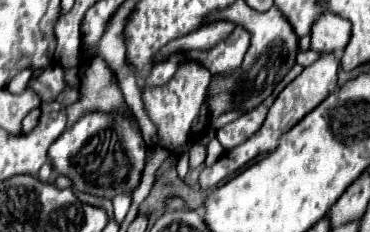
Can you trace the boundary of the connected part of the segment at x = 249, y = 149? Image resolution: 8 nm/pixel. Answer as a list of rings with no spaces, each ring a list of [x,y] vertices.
[[[322,54],[312,66],[304,68],[300,76],[296,76],[280,94],[278,98],[274,100],[272,108],[268,110],[268,116],[262,124],[262,128],[250,136],[244,144],[240,144],[238,148],[232,148],[232,150],[226,150],[220,160],[214,164],[214,166],[206,166],[202,172],[200,172],[200,186],[202,190],[208,190],[208,188],[216,188],[224,178],[232,176],[236,170],[240,170],[242,166],[246,166],[250,160],[254,160],[258,154],[264,154],[264,152],[272,152],[276,146],[278,146],[278,140],[280,136],[290,130],[294,124],[298,124],[310,110],[314,110],[328,94],[332,94],[338,84],[336,84],[336,72],[338,72],[338,60],[334,54]]]

